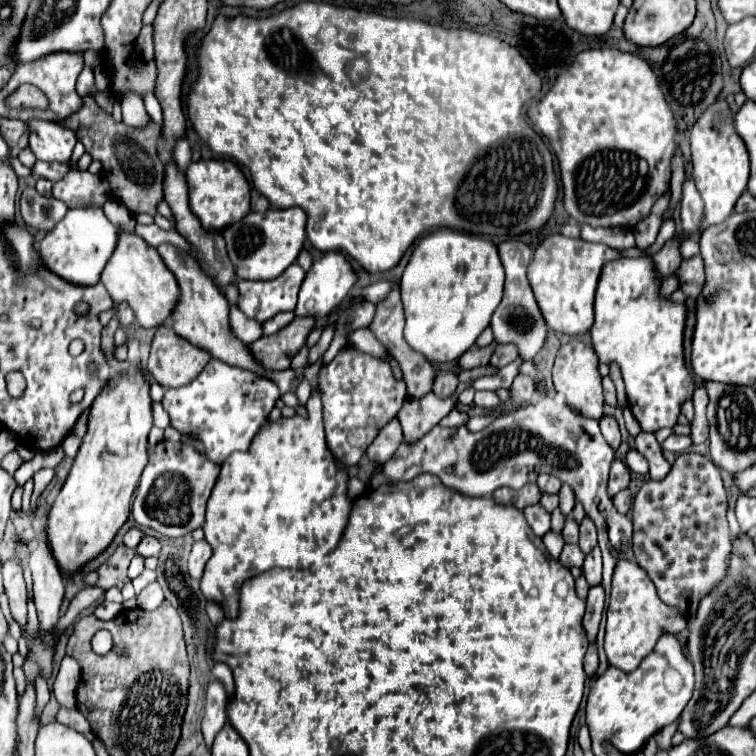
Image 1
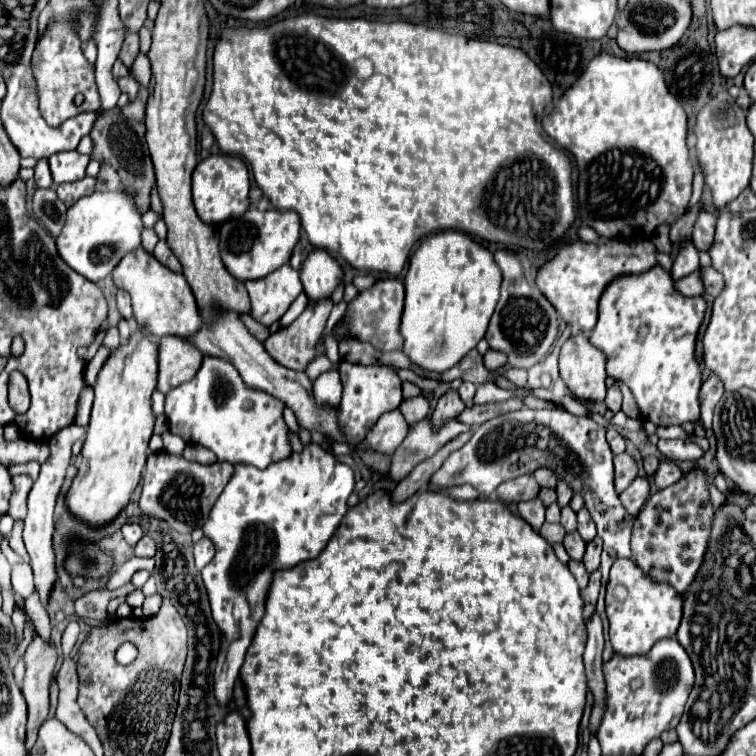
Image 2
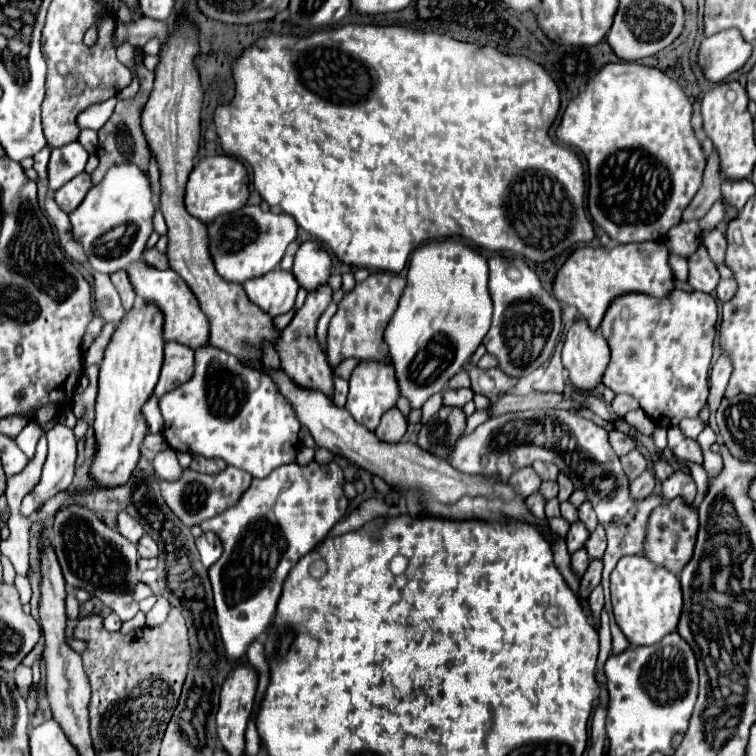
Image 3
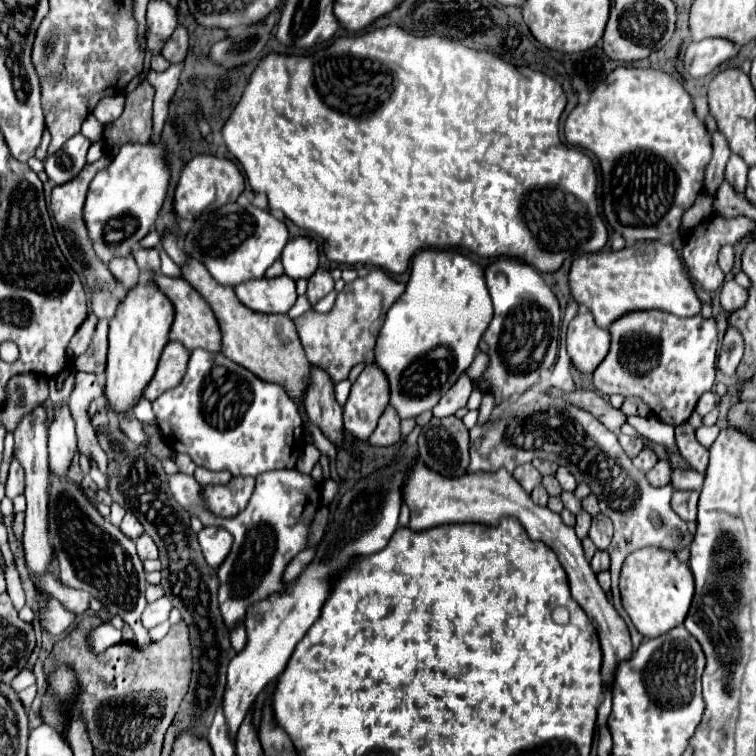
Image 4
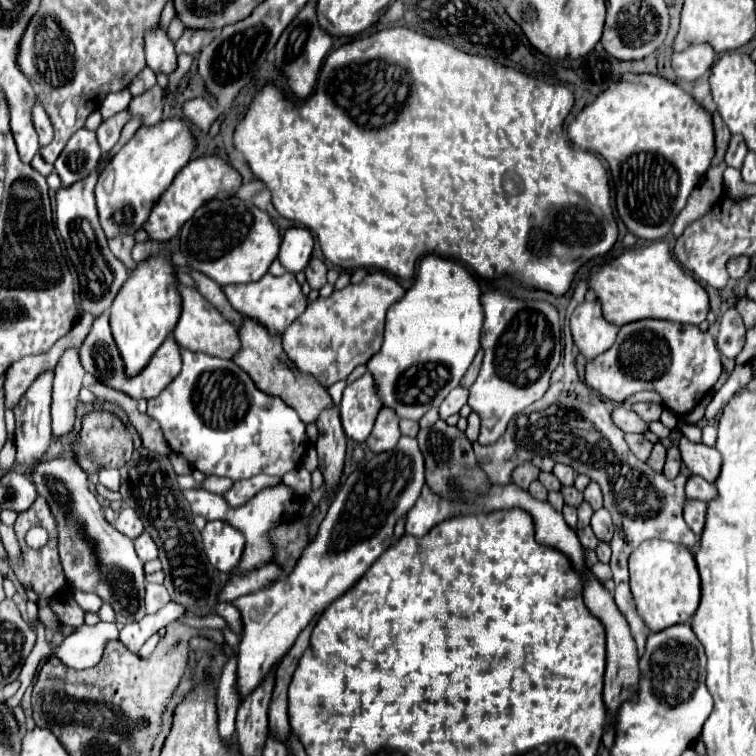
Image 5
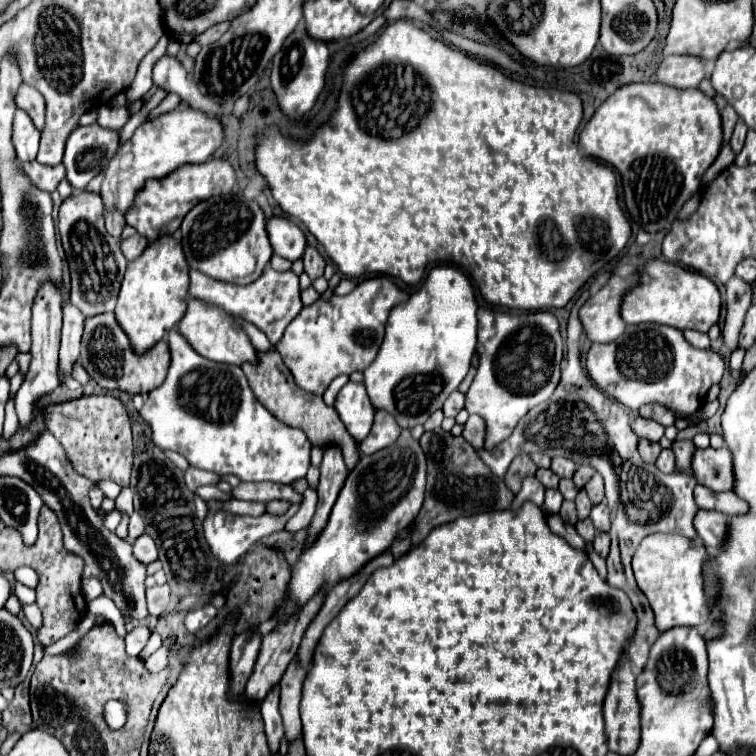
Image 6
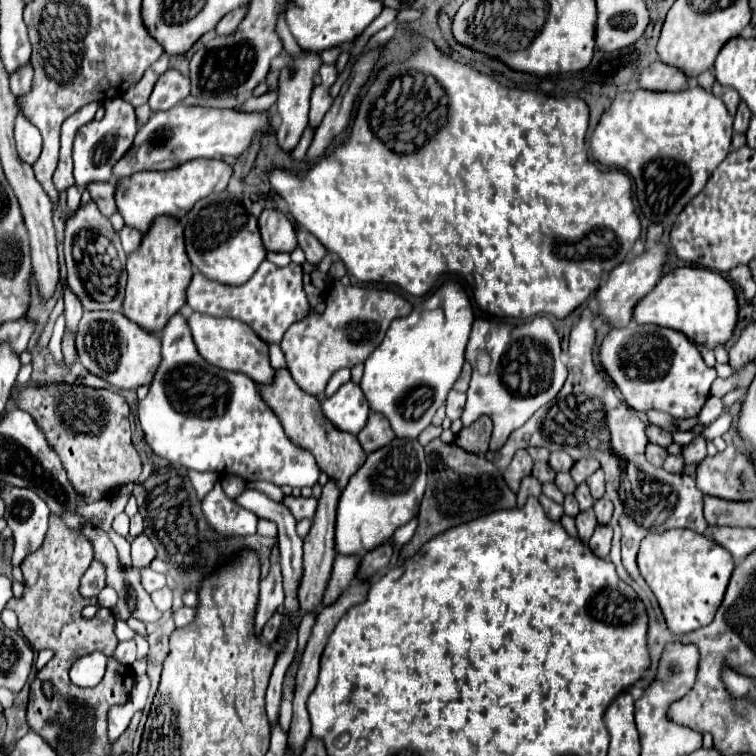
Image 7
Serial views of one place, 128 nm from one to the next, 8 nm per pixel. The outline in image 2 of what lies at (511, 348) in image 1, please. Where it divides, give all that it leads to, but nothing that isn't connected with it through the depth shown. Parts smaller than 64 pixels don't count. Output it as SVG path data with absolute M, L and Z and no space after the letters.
M488 350L486 354L484 354L484 366L488 368L488 370L494 370L494 368L498 368L498 366L504 366L508 362L508 356L504 354L504 352L500 352L500 350Z

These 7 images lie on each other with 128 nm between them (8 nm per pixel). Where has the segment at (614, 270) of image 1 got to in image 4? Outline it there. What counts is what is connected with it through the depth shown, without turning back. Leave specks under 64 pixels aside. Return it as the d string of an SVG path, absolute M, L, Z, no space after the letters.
M662 310L626 312L608 328L612 342L604 362L592 374L592 382L604 396L622 394L642 398L662 422L684 424L698 398L712 390L716 376L718 328L714 318L700 314L676 318Z

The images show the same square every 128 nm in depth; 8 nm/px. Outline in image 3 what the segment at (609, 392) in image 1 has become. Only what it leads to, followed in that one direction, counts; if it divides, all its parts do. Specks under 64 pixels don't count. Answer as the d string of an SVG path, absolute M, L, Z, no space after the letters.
M618 394L618 396L614 396L614 400L612 400L612 410L616 412L616 414L626 414L626 412L630 412L630 410L638 410L640 406L636 404L636 400L632 400L632 396L626 396L626 394Z

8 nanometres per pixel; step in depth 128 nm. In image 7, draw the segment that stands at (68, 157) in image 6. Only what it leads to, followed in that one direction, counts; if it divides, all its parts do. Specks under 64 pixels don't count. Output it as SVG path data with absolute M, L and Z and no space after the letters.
M122 98L106 100L104 106L106 106L106 116L102 120L84 124L76 132L76 138L74 138L74 150L72 150L74 180L76 180L76 186L80 186L80 188L84 188L92 182L110 182L112 164L116 164L116 160L120 160L120 156L124 156L124 152L128 152L128 148L132 146L134 134L136 134L134 106L130 106Z

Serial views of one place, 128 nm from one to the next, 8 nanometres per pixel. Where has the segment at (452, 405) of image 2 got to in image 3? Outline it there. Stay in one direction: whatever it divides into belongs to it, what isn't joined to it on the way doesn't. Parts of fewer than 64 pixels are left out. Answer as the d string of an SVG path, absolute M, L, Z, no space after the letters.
M442 406L438 414L420 430L418 446L440 458L448 458L448 452L458 442L464 426L466 414L462 408Z

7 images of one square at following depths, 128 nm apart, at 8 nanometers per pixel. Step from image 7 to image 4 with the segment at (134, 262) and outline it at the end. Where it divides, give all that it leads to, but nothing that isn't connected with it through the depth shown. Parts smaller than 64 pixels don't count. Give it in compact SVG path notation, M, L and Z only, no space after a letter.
M138 284L126 294L116 316L110 320L108 360L106 360L106 386L108 412L130 414L138 400L144 396L146 386L154 378L158 360L168 344L168 328L172 326L172 304L154 284Z

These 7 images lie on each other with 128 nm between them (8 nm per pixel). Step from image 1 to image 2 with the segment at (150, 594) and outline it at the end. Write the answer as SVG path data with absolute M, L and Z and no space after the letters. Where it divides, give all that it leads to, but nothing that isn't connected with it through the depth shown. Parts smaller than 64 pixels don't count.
M160 594L148 596L148 598L144 600L144 604L142 604L142 612L144 612L144 616L146 616L146 618L148 618L148 616L154 616L154 614L158 612L158 608L160 608L158 600L160 600Z

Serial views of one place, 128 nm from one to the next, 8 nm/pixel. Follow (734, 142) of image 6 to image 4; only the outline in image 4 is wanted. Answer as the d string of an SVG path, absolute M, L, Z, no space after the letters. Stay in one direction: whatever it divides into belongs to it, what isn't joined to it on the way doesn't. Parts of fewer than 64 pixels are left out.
M730 156L728 164L726 164L724 180L732 184L736 194L744 194L746 184L748 184L748 166L740 160L740 156Z

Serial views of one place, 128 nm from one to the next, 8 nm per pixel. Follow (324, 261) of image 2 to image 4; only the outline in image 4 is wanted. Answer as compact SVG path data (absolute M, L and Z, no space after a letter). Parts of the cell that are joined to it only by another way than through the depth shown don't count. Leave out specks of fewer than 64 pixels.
M306 236L292 238L284 248L280 260L284 264L284 272L290 278L310 278L318 270L318 242Z

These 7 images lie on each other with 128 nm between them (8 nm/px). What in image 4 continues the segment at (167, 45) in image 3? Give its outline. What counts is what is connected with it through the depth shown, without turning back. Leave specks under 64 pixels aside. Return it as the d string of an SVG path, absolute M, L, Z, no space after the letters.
M188 256L186 264L180 270L182 270L182 278L192 288L196 288L200 296L204 296L204 300L208 300L222 332L222 354L234 360L236 364L252 370L252 374L280 384L292 400L302 402L300 396L306 386L310 364L308 358L304 356L294 322L286 314L262 314L262 312L248 310L248 306L244 306L238 300L232 286L218 284L204 268L204 264L200 260L194 260L192 256Z

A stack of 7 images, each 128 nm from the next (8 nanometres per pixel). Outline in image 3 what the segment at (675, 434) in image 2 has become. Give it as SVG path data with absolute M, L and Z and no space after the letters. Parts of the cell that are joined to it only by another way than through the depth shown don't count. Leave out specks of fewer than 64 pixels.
M696 418L696 420L682 420L682 422L680 422L680 430L682 430L682 434L684 434L686 438L696 440L698 434L704 430L704 424L702 424L700 418Z

